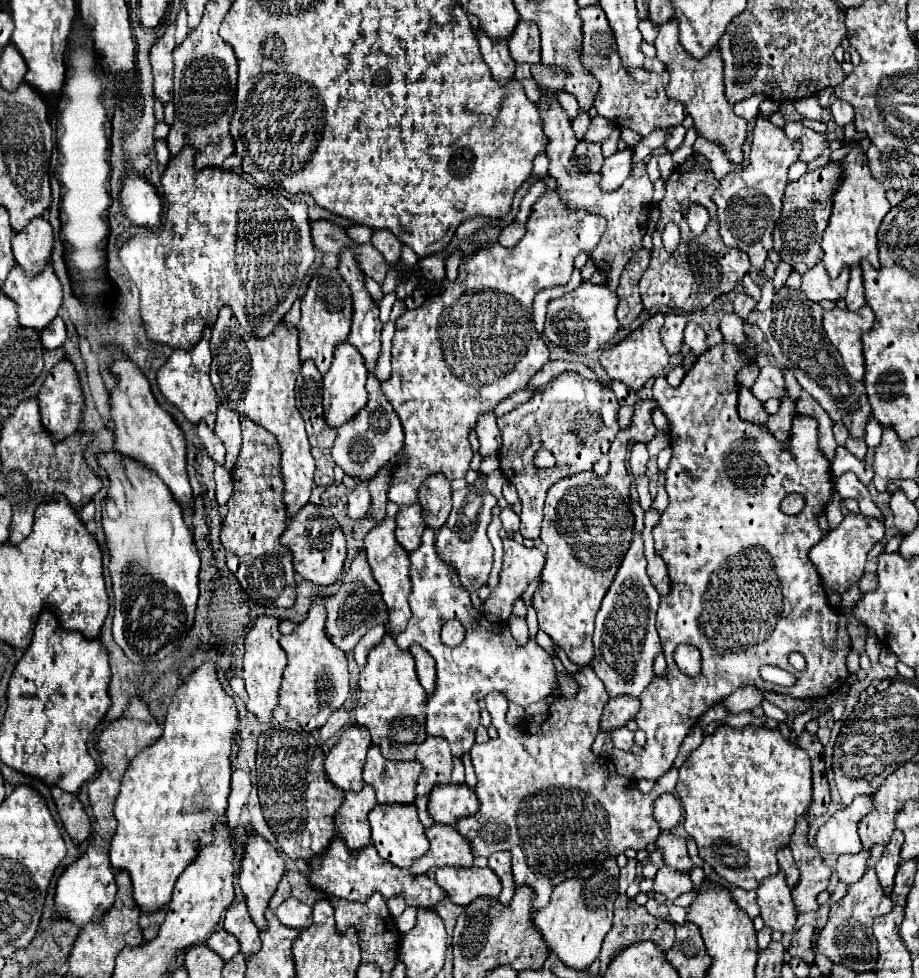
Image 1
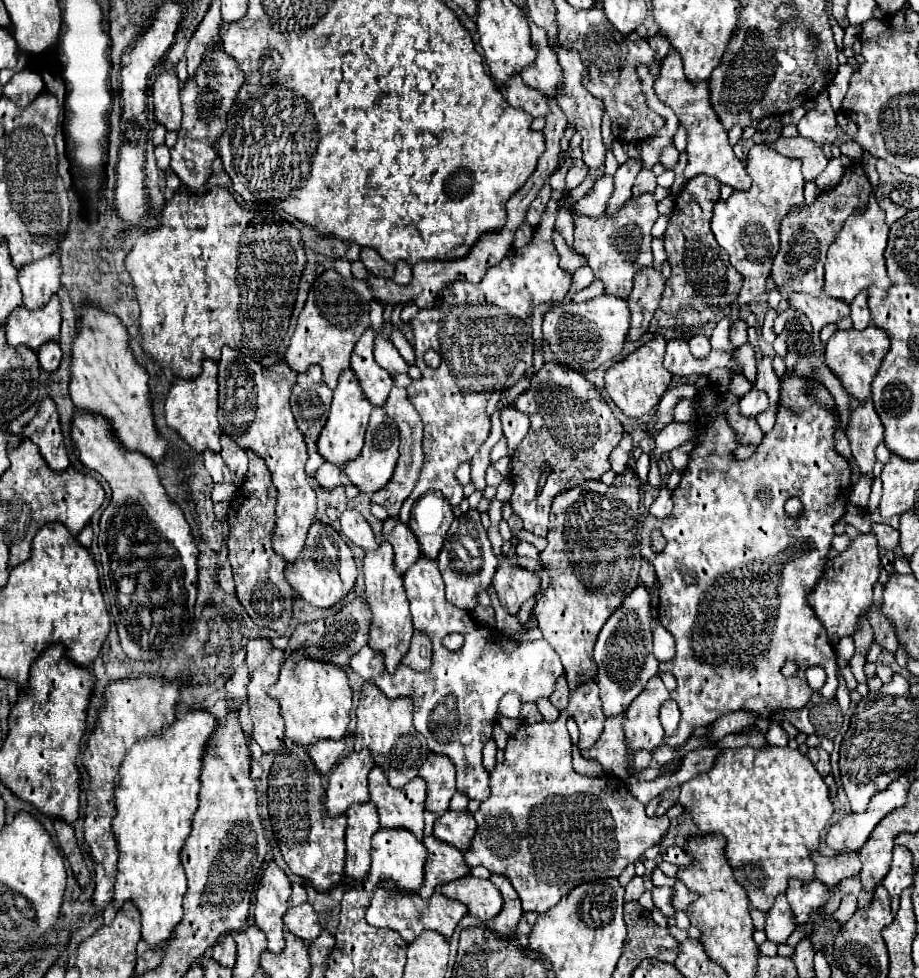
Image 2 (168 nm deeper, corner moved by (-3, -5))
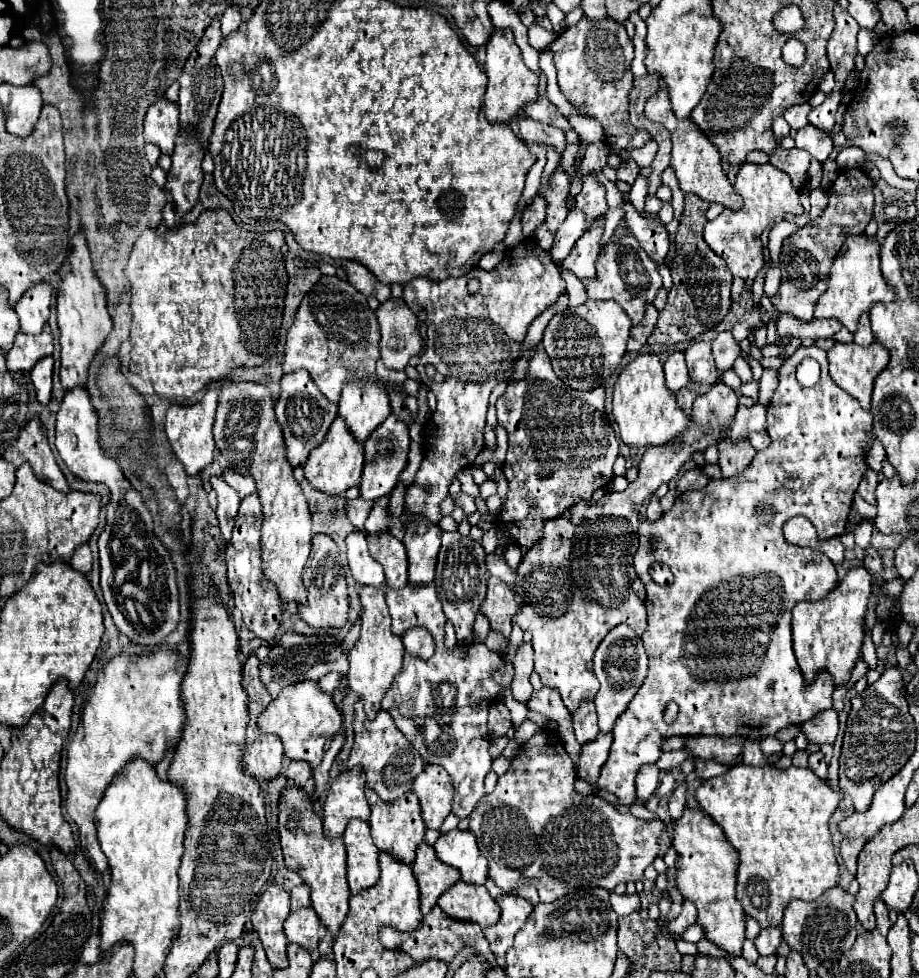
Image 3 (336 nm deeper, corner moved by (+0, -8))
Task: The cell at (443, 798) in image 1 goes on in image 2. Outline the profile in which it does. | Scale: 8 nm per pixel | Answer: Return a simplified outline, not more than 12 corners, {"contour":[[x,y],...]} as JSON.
{"contour":[[446,811],[434,837],[462,853],[470,849],[476,821],[470,811]]}

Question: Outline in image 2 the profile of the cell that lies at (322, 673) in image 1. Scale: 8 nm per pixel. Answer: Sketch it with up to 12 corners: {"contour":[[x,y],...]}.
{"contour":[[292,655],[268,689],[296,745],[342,739],[346,671]]}

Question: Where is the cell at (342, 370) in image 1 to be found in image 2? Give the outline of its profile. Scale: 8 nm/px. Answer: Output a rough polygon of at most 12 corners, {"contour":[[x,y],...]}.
{"contour":[[340,375],[318,443],[344,467],[364,445],[372,405],[356,375]]}

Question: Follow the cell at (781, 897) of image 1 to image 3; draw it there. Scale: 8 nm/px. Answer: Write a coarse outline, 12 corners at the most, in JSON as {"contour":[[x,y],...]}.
{"contour":[[781,926],[765,928],[755,938],[759,954],[777,952],[783,940]]}

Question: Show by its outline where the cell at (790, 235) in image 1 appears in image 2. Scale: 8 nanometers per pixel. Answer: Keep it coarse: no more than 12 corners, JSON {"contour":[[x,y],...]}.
{"contour":[[860,163],[780,225],[772,273],[782,297],[824,289],[846,217],[870,199]]}

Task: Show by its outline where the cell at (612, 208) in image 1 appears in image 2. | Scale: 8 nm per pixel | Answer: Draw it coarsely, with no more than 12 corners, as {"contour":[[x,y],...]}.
{"contour":[[654,195],[614,217],[572,213],[574,247],[606,295],[652,267]]}

